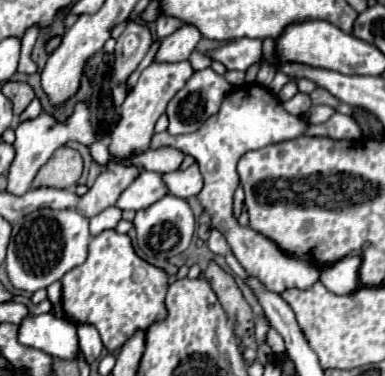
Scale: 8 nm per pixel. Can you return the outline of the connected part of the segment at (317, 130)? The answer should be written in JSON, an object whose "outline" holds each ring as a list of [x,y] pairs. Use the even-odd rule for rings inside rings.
{"outline":[[[335,114],[331,120],[323,122],[323,124],[309,124],[305,136],[325,136],[331,140],[359,140],[361,138],[361,130],[357,126],[355,120],[341,120],[341,114]]]}

